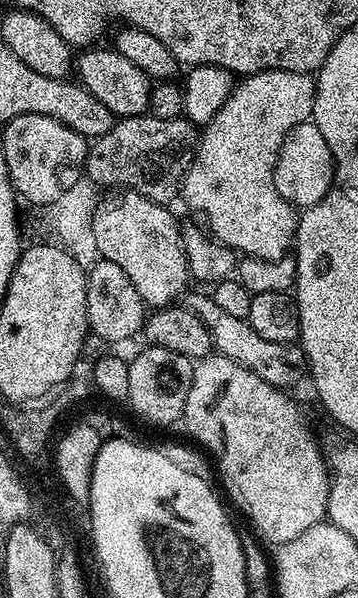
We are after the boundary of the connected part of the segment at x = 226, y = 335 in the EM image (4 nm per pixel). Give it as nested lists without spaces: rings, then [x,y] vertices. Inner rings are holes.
[[[209,292],[192,293],[185,298],[185,308],[192,310],[200,319],[200,323],[204,323],[204,327],[208,327],[211,346],[221,356],[240,363],[240,367],[248,367],[248,371],[252,371],[252,375],[260,375],[260,379],[264,379],[264,383],[275,385],[283,391],[289,390],[291,388],[289,385],[296,384],[301,377],[304,377],[304,366],[307,364],[306,354],[297,344],[268,343],[268,339],[264,339],[261,335],[256,335],[256,331],[252,331],[252,327],[246,322],[245,317],[227,315],[214,302],[214,298]]]

